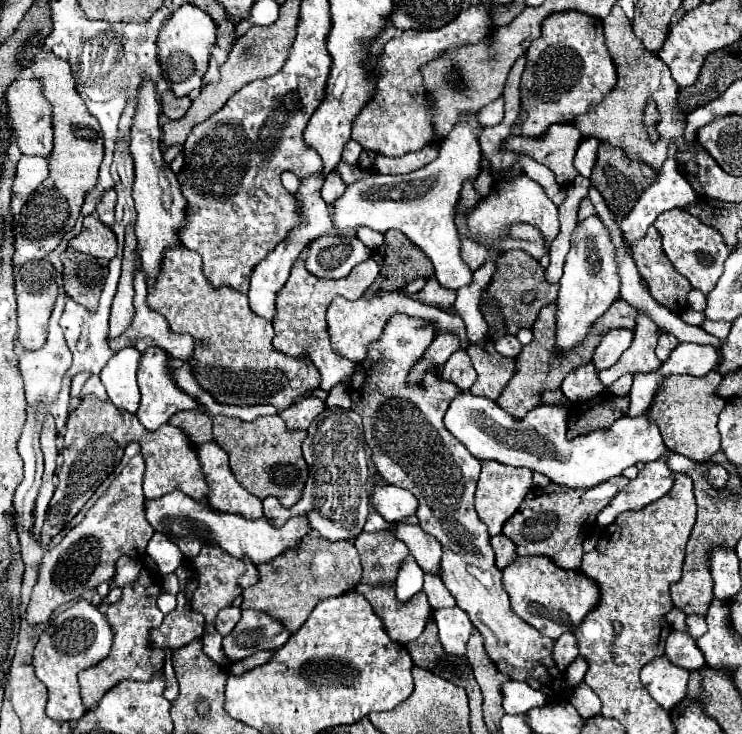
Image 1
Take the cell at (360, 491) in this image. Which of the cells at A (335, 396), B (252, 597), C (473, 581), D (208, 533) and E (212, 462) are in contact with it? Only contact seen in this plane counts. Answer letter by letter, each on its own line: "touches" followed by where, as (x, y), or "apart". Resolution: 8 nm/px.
A: touches (339, 406)
B: touches (331, 540)
C: touches (362, 424)
D: touches (289, 518)
E: touches (262, 507)

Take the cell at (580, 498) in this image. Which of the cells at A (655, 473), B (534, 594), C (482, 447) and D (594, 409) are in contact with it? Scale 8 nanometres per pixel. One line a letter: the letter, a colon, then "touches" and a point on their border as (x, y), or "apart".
A: touches (609, 503)
B: touches (551, 560)
C: touches (584, 487)
D: apart

